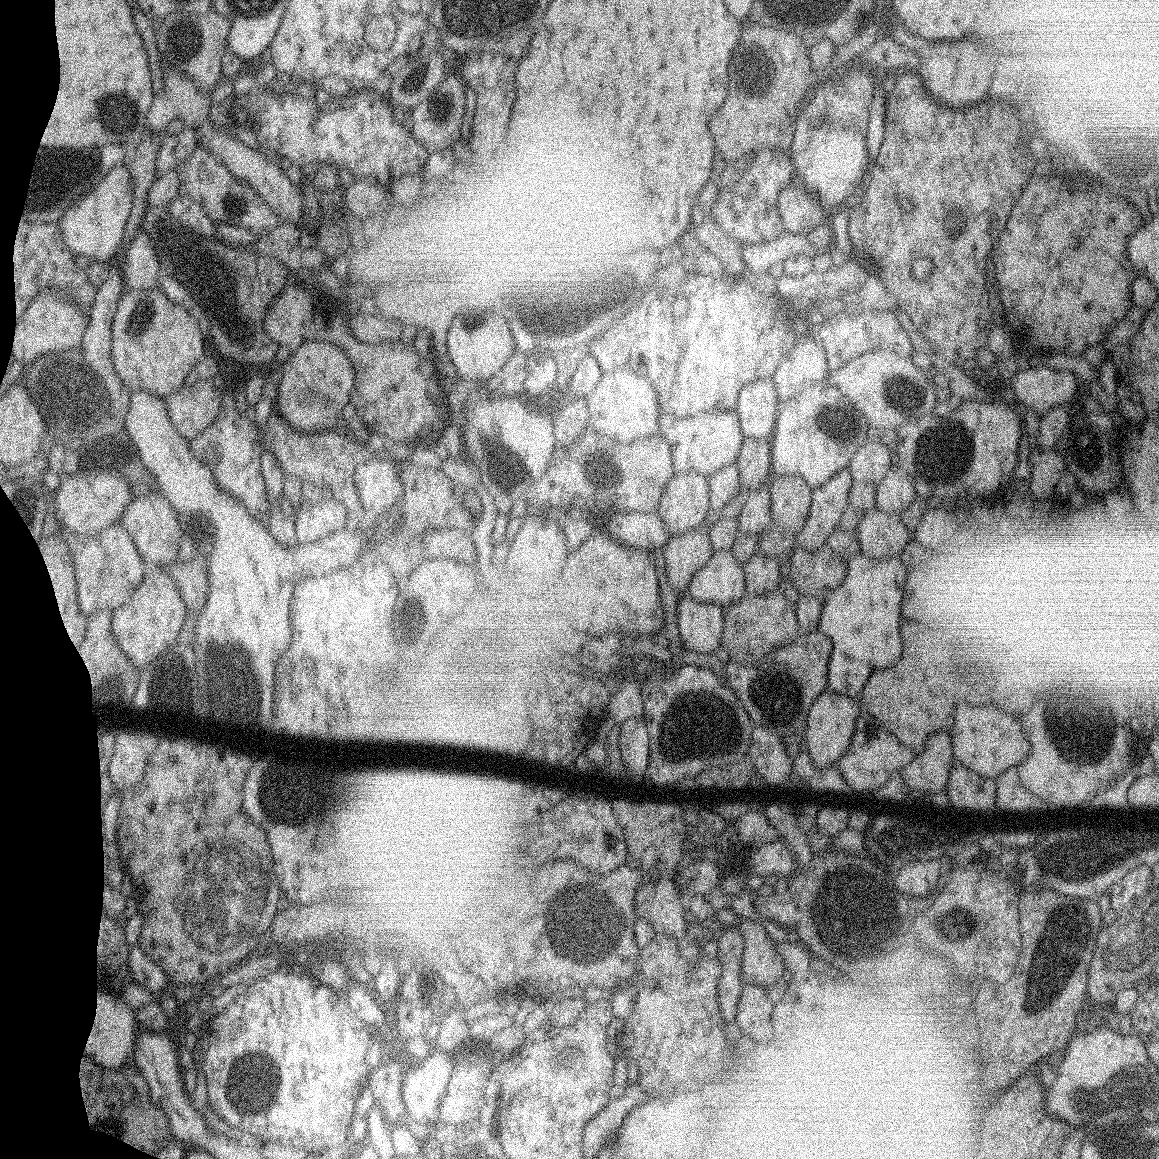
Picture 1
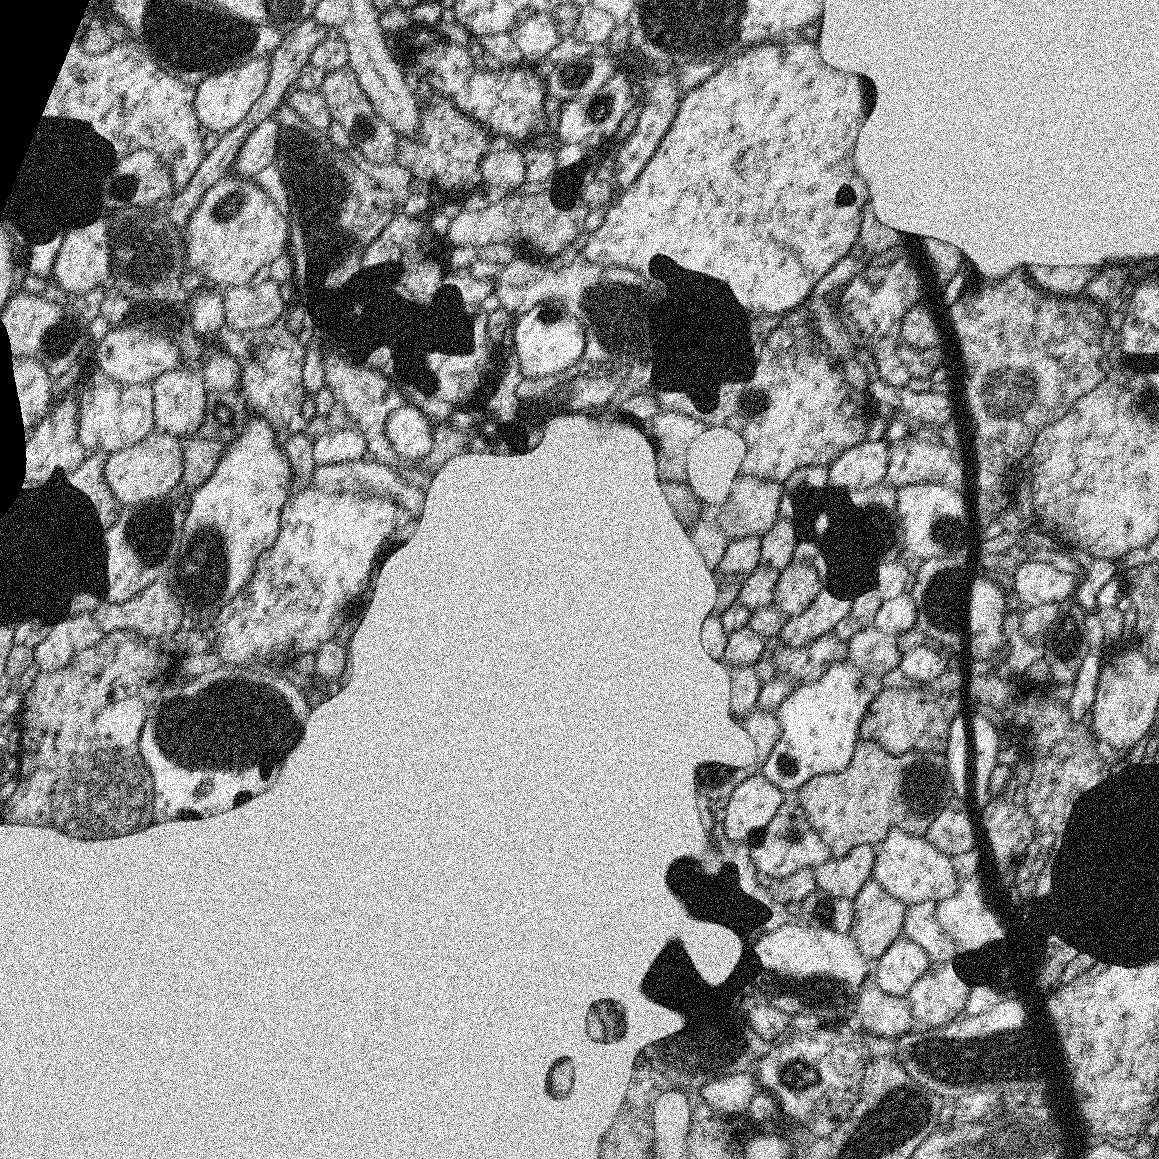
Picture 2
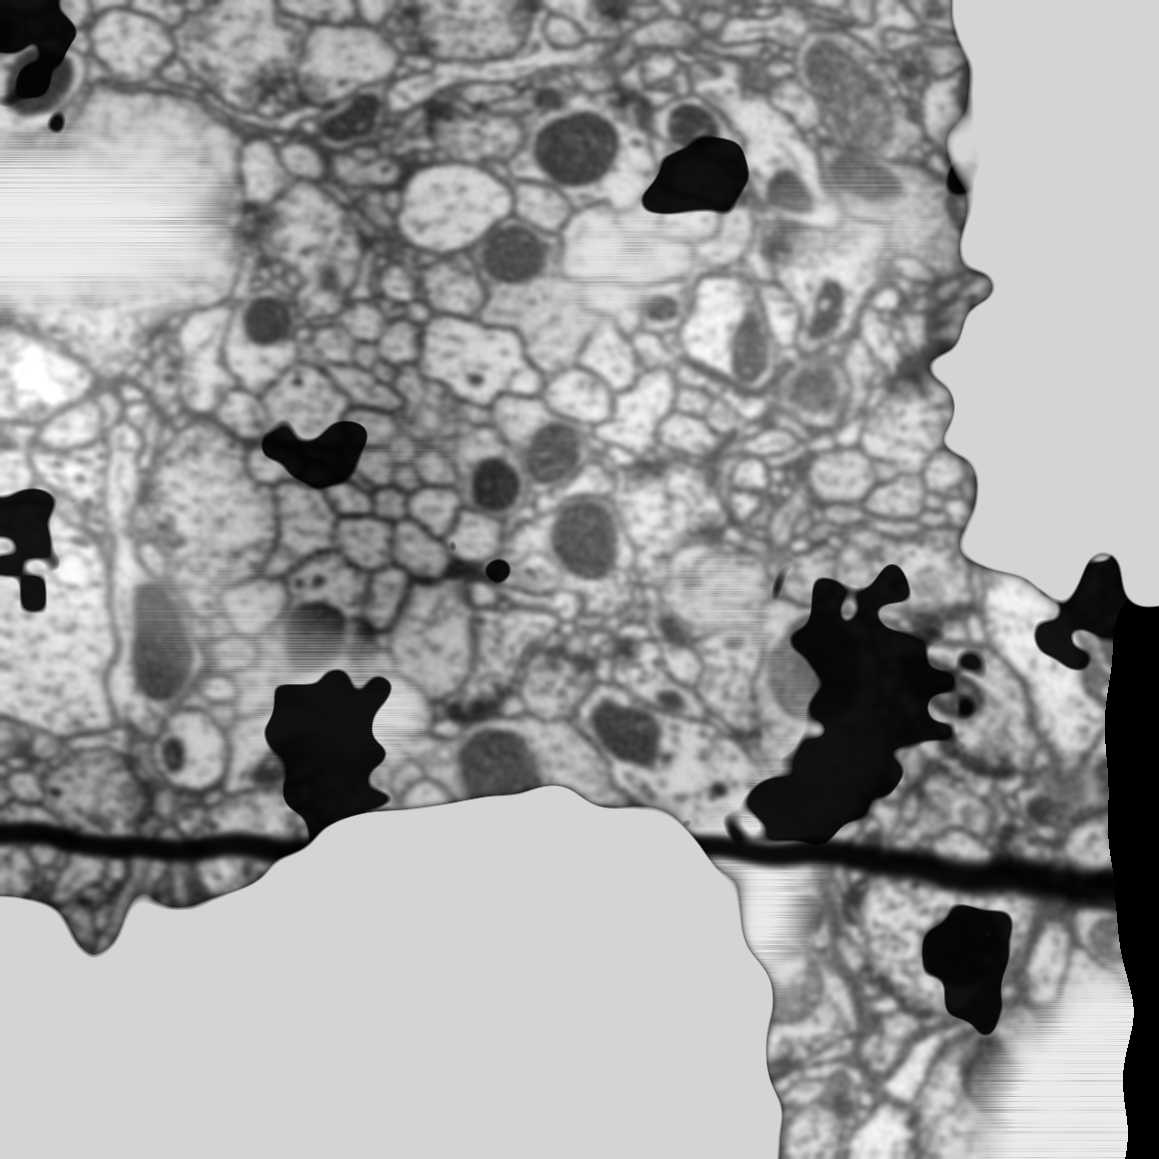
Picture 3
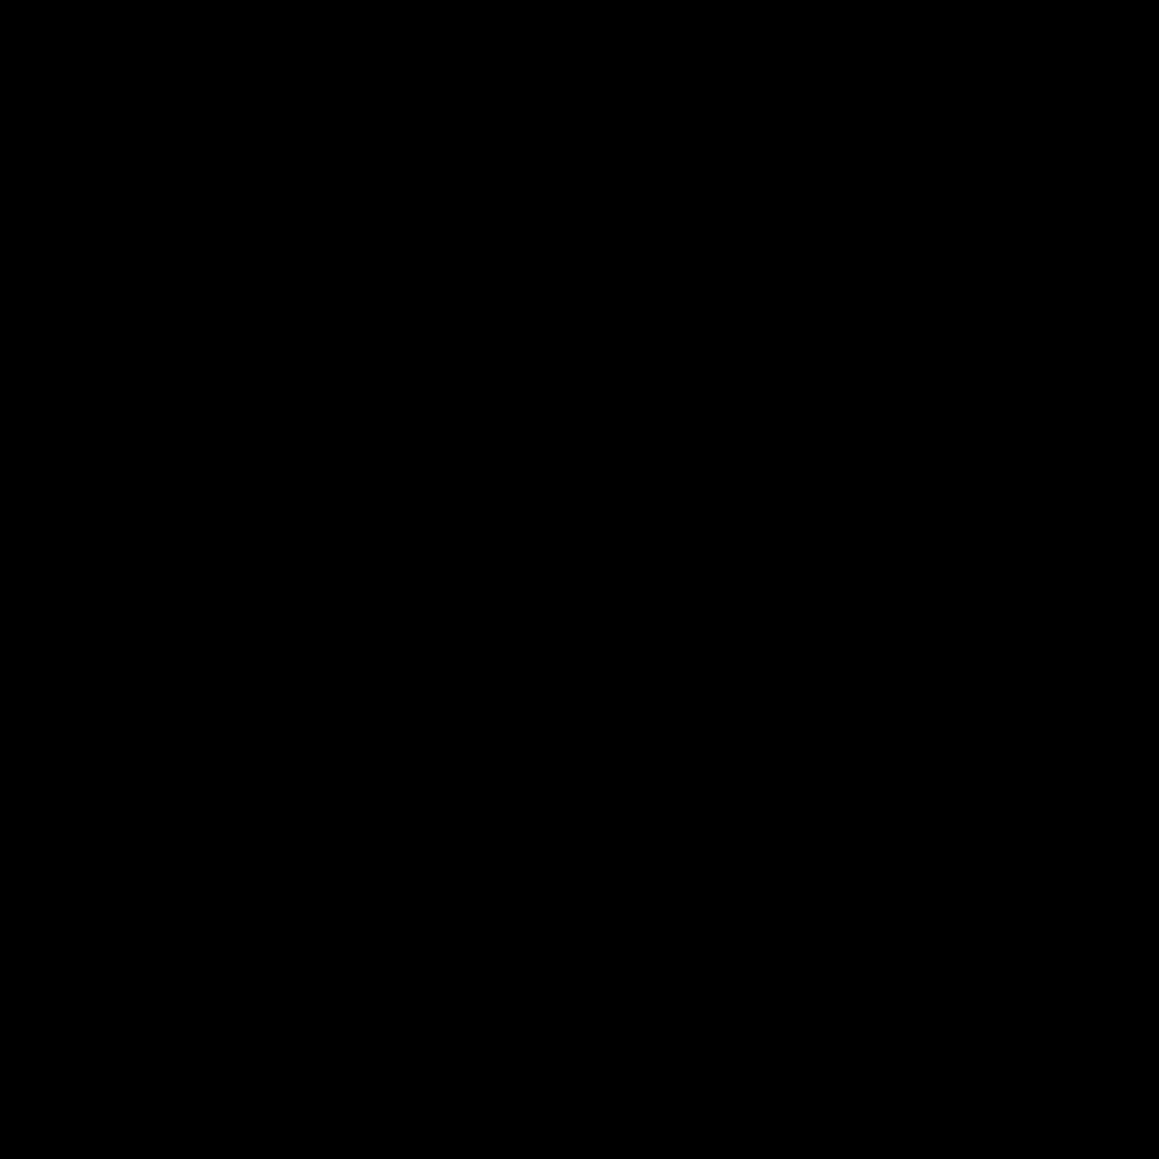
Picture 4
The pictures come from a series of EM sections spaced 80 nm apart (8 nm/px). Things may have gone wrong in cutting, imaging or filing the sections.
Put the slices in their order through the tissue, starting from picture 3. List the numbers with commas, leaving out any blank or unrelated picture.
3, 1, 2

